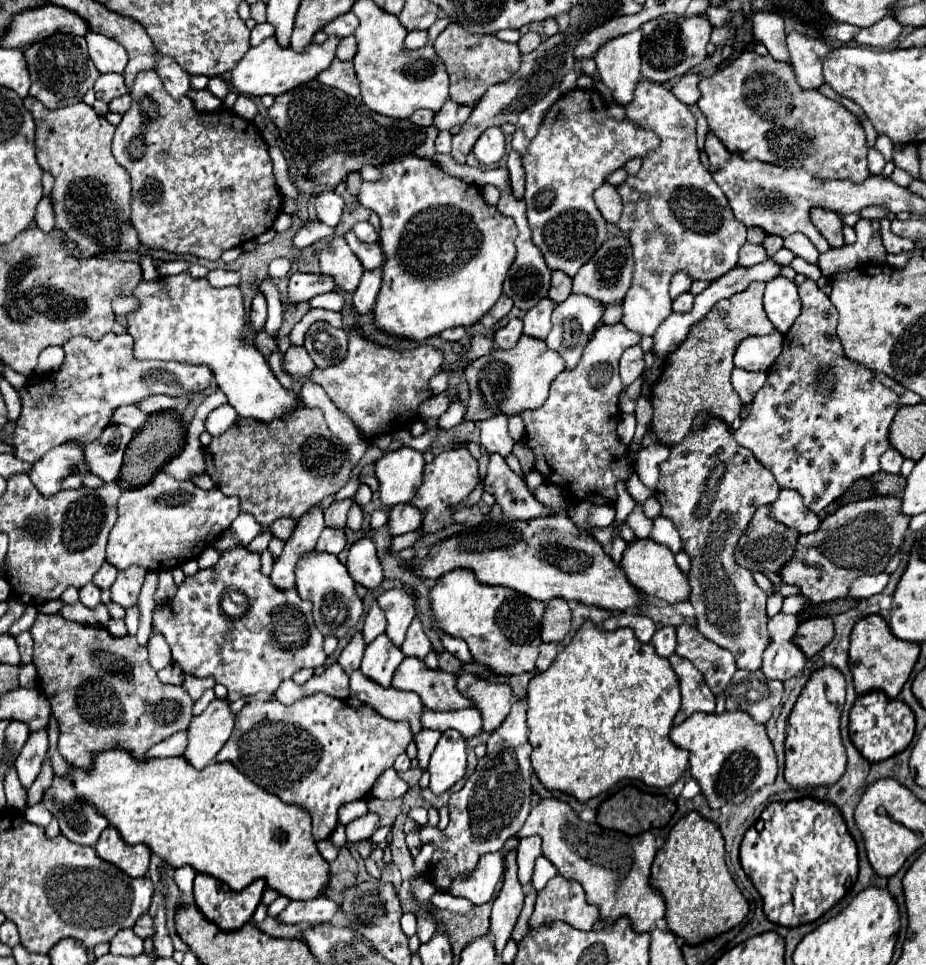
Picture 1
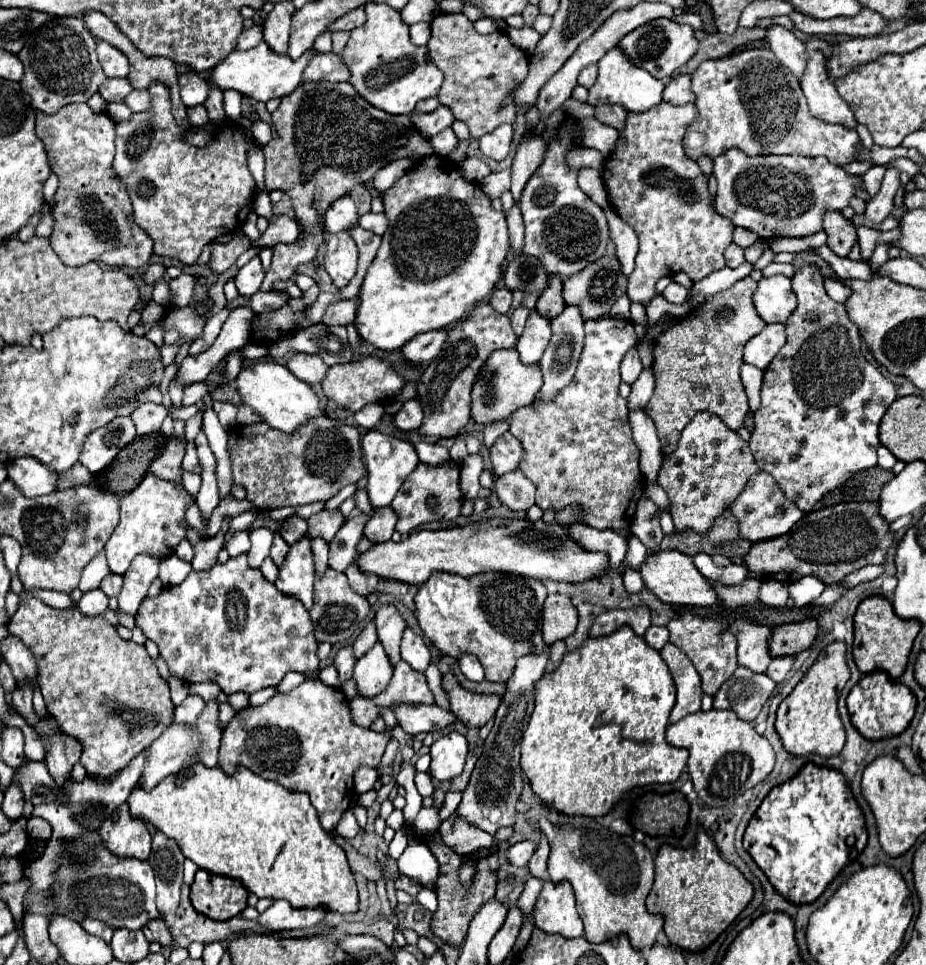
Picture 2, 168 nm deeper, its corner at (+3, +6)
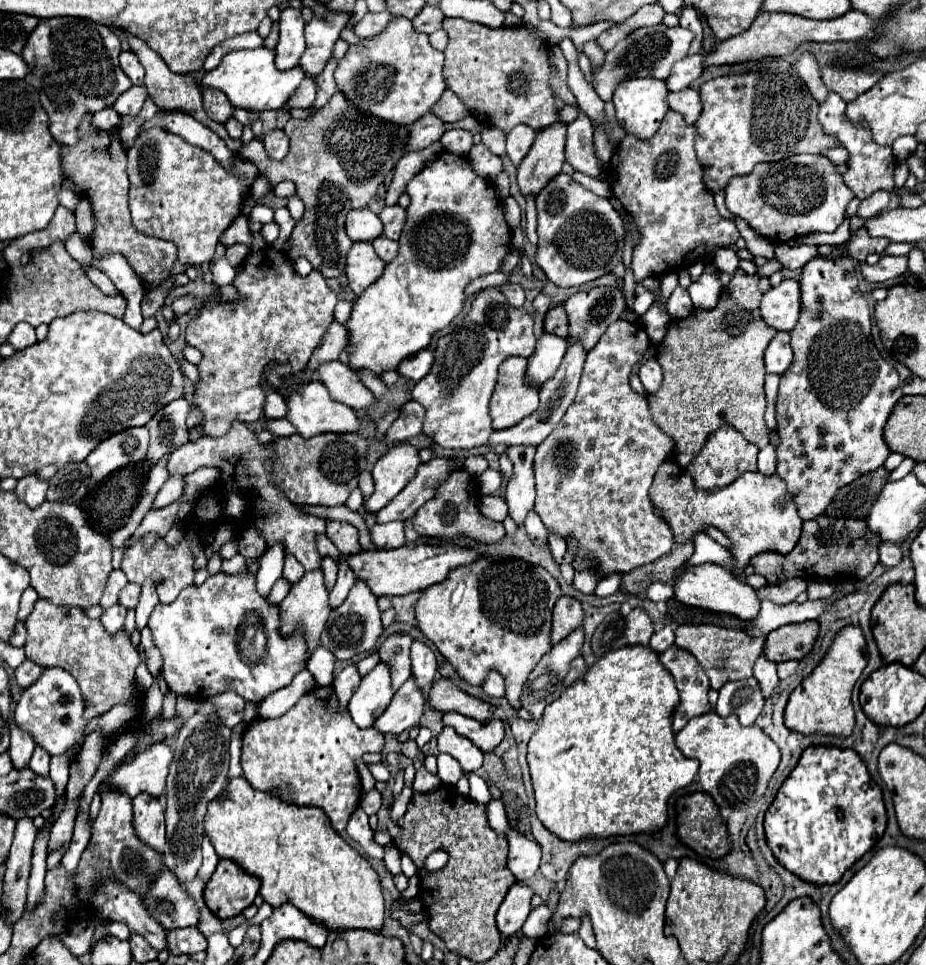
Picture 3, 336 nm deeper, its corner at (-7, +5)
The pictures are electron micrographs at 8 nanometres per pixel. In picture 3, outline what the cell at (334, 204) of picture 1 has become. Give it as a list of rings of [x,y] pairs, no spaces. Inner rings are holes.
[[[368,208],[350,210],[346,216],[346,234],[354,242],[370,242],[376,236],[382,236],[382,222]]]

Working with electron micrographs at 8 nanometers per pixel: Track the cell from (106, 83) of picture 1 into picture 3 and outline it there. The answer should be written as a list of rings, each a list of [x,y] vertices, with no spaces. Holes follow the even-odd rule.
[[[132,86],[130,90],[126,90],[126,92],[122,92],[122,94],[118,96],[114,108],[116,108],[118,114],[122,114],[122,116],[124,116],[124,114],[134,116],[134,114],[140,112],[140,108],[142,108],[142,104],[144,104],[146,98],[148,98],[148,94],[146,94],[146,88],[144,88],[144,86]]]

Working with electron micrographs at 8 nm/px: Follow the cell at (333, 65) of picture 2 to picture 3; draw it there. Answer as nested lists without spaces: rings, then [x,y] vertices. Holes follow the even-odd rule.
[[[306,76],[302,80],[302,84],[296,88],[292,100],[288,100],[288,104],[284,106],[284,110],[290,110],[290,108],[310,108],[314,104],[314,100],[316,100],[316,92],[318,92],[316,78]]]

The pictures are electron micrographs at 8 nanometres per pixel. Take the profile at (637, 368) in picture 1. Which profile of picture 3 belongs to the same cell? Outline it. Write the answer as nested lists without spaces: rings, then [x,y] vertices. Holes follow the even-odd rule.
[[[648,358],[642,366],[640,366],[640,372],[638,372],[646,392],[656,392],[662,384],[662,368],[660,364],[654,360],[654,358]]]

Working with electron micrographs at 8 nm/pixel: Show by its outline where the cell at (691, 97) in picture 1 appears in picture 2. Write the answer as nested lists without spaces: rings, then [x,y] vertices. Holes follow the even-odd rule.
[[[678,75],[678,77],[670,79],[666,83],[666,89],[664,89],[664,99],[668,103],[674,103],[674,105],[694,103],[696,95],[690,89],[690,75]]]

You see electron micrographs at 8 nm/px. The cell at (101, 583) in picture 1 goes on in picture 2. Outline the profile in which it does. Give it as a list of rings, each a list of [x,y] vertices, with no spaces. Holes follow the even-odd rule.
[[[110,573],[108,577],[104,577],[104,579],[102,579],[100,589],[102,589],[108,597],[116,597],[116,595],[120,593],[120,589],[122,589],[122,577],[120,577],[120,575]]]

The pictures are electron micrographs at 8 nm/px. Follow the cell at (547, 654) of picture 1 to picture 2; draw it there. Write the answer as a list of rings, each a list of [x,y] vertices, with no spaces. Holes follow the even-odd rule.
[[[558,641],[558,643],[554,643],[554,645],[550,647],[550,661],[548,661],[548,665],[546,665],[546,671],[548,671],[548,673],[554,671],[554,669],[560,665],[564,653],[566,653],[566,645],[564,645],[564,641]]]

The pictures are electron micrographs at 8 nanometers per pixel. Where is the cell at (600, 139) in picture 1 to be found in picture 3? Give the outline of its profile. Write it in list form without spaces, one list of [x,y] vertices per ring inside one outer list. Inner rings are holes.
[[[558,174],[538,192],[536,208],[538,208],[536,264],[556,286],[578,288],[612,272],[614,266],[622,260],[624,224],[608,198],[600,198],[594,192],[582,188],[568,174]]]

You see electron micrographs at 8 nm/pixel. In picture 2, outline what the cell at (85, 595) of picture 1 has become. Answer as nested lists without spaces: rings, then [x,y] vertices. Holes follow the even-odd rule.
[[[94,589],[94,591],[88,591],[82,595],[80,603],[78,603],[78,609],[88,615],[88,617],[98,617],[98,615],[104,615],[106,609],[108,609],[108,597],[106,593],[102,593],[100,589]]]

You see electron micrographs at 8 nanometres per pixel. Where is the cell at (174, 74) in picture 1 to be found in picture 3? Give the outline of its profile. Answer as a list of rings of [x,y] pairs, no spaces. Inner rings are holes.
[[[202,88],[202,104],[206,114],[216,122],[226,122],[232,116],[232,104],[224,100],[224,92],[216,92],[214,88]]]

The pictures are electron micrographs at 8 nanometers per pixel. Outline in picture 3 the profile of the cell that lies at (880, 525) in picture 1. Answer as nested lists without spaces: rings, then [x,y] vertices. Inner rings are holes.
[[[820,514],[818,518],[804,522],[802,536],[790,554],[776,554],[776,552],[756,554],[750,560],[750,568],[754,574],[764,576],[768,584],[780,584],[788,578],[804,578],[806,582],[862,580],[872,572],[872,568],[880,560],[878,546],[880,546],[880,538],[874,532],[870,532],[866,520],[860,518],[842,520],[842,518]]]

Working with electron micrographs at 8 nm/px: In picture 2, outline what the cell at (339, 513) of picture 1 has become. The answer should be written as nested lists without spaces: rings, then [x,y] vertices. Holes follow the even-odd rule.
[[[336,509],[336,511],[320,511],[320,513],[314,513],[310,519],[308,519],[308,535],[314,539],[314,537],[320,537],[324,539],[326,543],[330,543],[336,535],[336,531],[342,527],[346,519],[342,517],[342,513]]]

